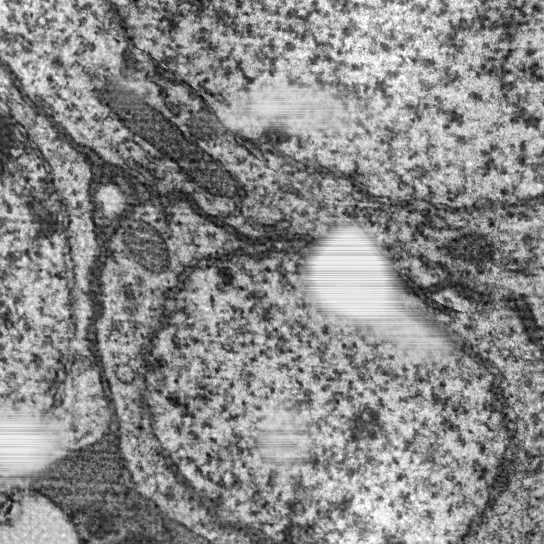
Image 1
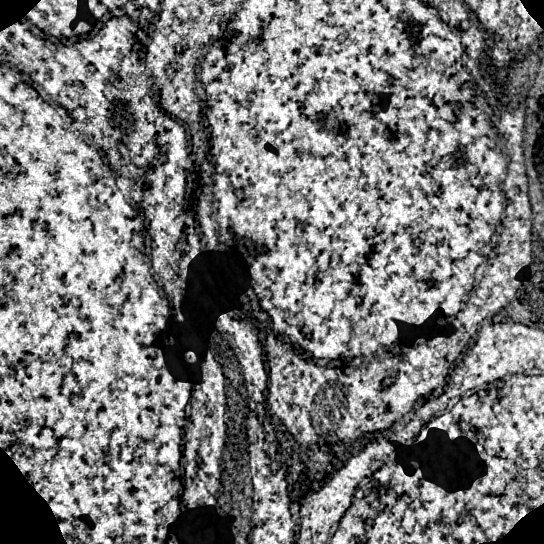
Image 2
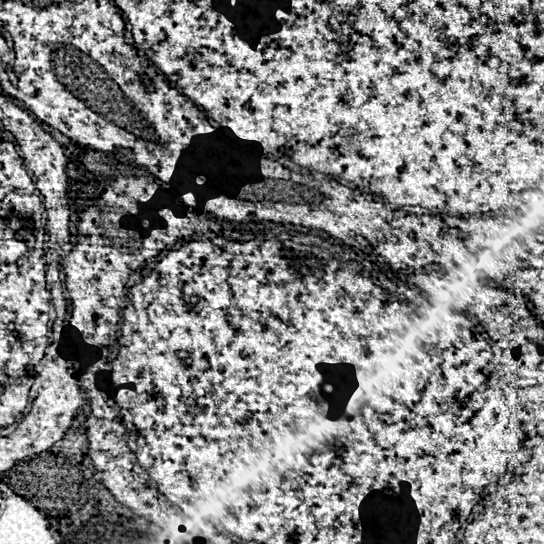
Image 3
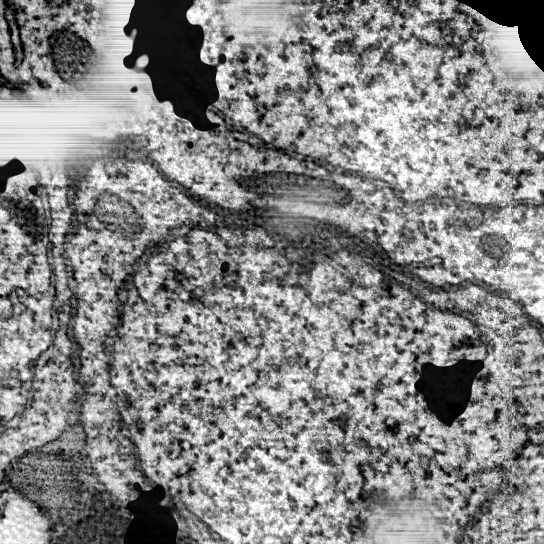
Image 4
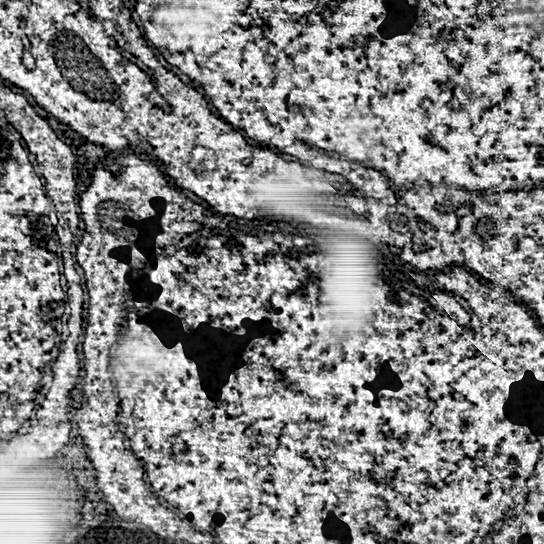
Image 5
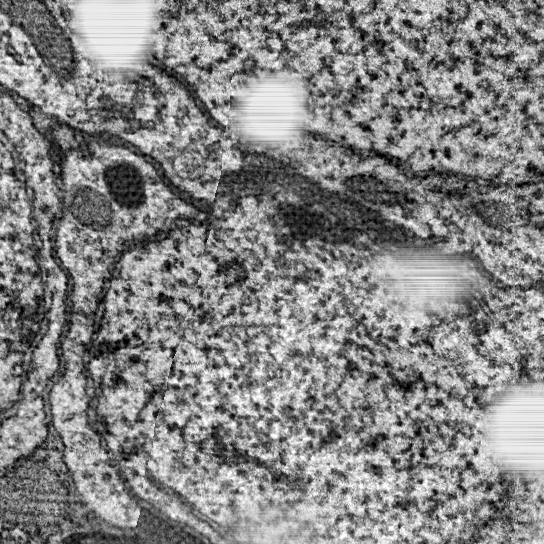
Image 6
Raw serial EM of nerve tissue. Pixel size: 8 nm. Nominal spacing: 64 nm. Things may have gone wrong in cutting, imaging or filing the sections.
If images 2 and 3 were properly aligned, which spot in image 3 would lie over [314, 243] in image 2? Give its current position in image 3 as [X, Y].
[262, 328]

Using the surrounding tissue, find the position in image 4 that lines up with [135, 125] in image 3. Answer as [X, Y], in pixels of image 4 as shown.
[141, 120]

